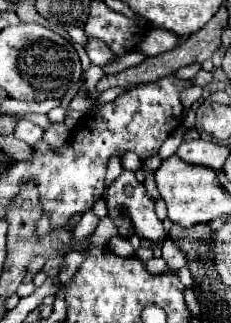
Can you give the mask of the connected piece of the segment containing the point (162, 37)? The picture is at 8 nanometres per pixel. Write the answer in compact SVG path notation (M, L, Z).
M149 30L147 38L137 46L137 50L141 50L147 56L157 56L167 50L173 50L179 42L181 38L171 34L169 30Z

